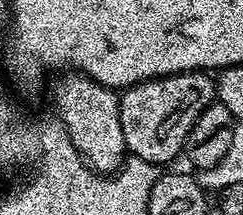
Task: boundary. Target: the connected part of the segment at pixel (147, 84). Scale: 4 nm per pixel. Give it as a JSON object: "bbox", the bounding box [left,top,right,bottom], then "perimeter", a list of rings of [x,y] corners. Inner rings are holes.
{"bbox":[119,72,217,167],"perimeter":[[[210,72],[174,73],[168,77],[154,77],[151,81],[142,81],[130,85],[119,93],[119,114],[121,115],[121,135],[125,135],[127,152],[132,158],[147,161],[156,167],[162,167],[166,161],[184,152],[191,128],[197,123],[205,107],[216,104],[217,81]]]}

